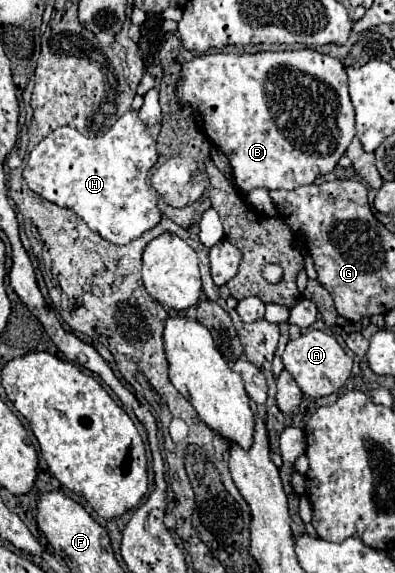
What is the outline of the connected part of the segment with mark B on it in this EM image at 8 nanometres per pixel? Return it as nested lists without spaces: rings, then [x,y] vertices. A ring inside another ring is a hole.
[[[309,48],[259,54],[201,54],[183,64],[177,98],[181,104],[191,104],[201,132],[213,146],[225,152],[233,166],[237,190],[243,196],[253,188],[293,190],[311,184],[317,176],[337,166],[355,136],[355,110],[347,92],[345,66],[329,54],[319,54]]]

